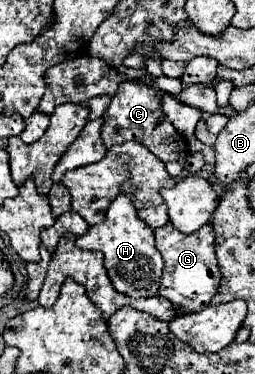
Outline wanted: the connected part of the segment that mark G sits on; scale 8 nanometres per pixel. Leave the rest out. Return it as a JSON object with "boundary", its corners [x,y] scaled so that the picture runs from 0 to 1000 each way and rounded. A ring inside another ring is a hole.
{"boundary":[[[651,596],[643,607],[612,612],[604,628],[612,628],[612,660],[643,693],[643,735],[635,735],[620,783],[635,794],[659,794],[659,805],[675,805],[690,821],[737,837],[792,832],[800,821],[816,821],[831,794],[855,783],[855,762],[871,751],[863,714],[847,698],[831,602],[808,596],[769,623],[714,628],[667,596]]]}

